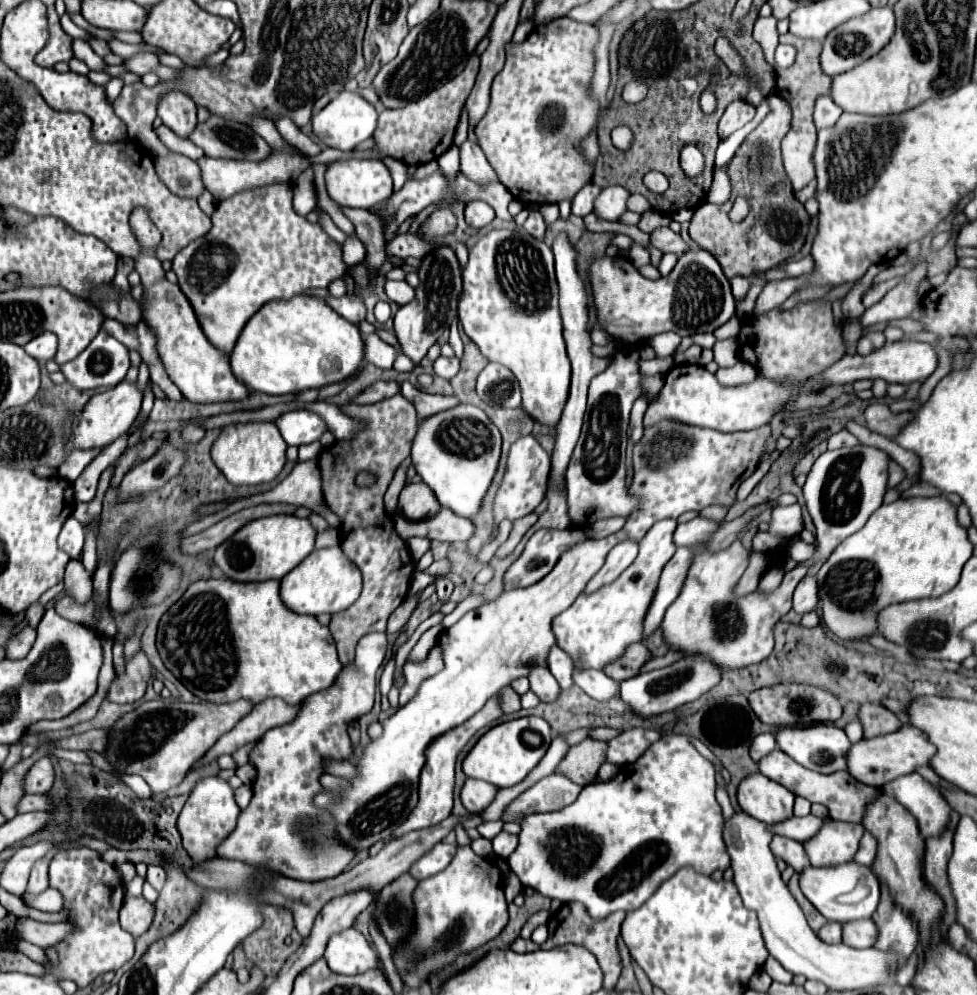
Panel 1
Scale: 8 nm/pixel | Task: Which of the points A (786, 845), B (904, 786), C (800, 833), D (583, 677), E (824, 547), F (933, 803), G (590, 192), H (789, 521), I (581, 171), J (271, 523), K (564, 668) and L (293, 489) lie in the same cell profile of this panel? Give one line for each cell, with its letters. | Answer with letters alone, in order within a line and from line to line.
A
B F
C
D
E
G
H
I
J
K
L

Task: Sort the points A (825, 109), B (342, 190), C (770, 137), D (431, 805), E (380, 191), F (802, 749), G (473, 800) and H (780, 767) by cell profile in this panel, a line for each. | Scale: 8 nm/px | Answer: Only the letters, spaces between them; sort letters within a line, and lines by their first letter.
A
B E
C
D
F
G
H

